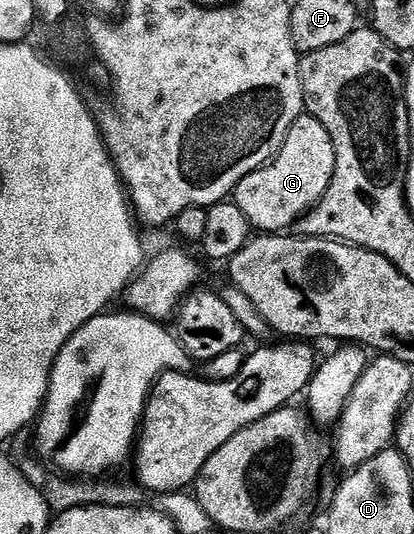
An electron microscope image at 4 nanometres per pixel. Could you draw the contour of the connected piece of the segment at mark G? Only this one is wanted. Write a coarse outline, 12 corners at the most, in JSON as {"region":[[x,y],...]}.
{"region":[[301,114],[281,149],[237,184],[259,233],[283,233],[335,172],[333,137]]}

